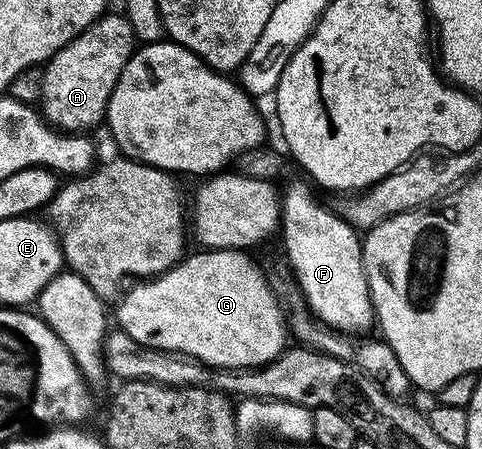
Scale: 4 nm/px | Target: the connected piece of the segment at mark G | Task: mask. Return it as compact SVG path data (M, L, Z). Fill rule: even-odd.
M209 249L198 251L192 255L184 256L183 260L175 265L174 268L160 273L157 277L140 280L127 294L122 294L123 302L119 305L119 310L113 313L113 317L119 320L118 328L122 332L133 335L137 343L148 345L150 349L163 349L166 353L182 355L192 361L197 361L201 365L206 365L216 371L238 371L241 369L262 369L270 361L275 361L282 356L289 345L289 321L285 316L285 309L279 306L279 301L275 298L275 293L271 290L271 285L267 282L267 277L263 274L263 269L255 261L250 261L246 252L238 249Z

